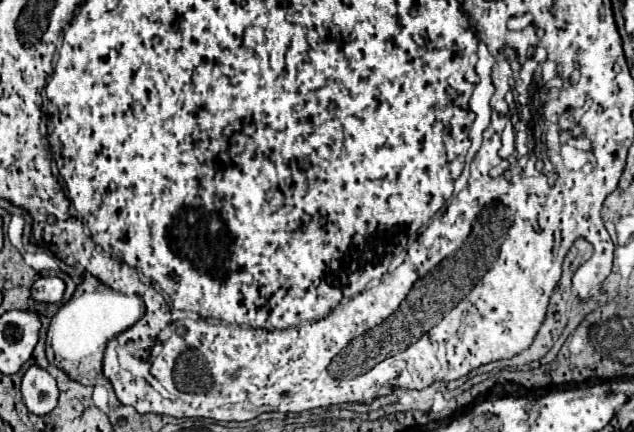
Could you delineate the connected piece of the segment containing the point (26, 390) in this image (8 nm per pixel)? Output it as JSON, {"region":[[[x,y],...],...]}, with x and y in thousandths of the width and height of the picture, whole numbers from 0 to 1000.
{"region":[[[55,843],[39,861],[33,884],[33,907],[46,954],[58,963],[71,963],[90,940],[90,921],[93,921],[90,884],[74,856]]]}

